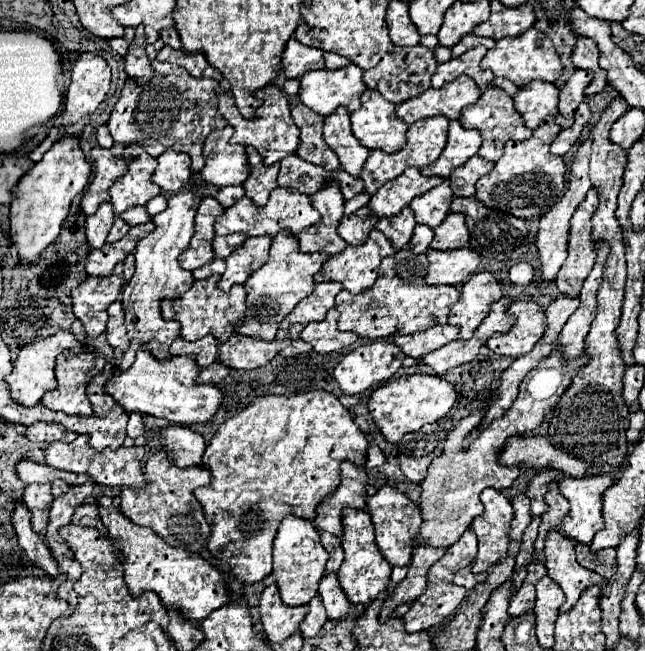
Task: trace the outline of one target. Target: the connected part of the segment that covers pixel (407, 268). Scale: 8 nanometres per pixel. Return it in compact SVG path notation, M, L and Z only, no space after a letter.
M409 248L397 250L393 256L381 262L379 280L365 292L353 296L347 290L341 290L335 298L335 308L339 310L339 328L351 330L361 338L381 340L389 338L395 332L415 334L423 332L437 324L447 324L451 306L459 300L459 290L455 286L429 286L425 284L427 276L427 256L415 256Z

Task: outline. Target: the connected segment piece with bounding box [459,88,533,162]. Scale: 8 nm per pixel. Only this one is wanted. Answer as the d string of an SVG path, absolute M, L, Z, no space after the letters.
M485 88L483 96L479 98L477 104L463 108L463 114L459 118L463 128L475 128L479 130L483 144L479 148L479 156L487 158L491 162L497 162L503 154L503 146L507 140L525 140L531 138L531 130L523 124L523 118L519 116L519 112L513 106L513 98L507 96L501 88Z

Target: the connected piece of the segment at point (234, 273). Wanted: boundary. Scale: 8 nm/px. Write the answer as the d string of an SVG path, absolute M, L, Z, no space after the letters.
M269 236L247 238L247 242L241 248L237 248L231 256L225 258L227 270L221 276L221 288L227 290L233 284L245 284L251 272L255 272L267 262L269 246L271 246Z

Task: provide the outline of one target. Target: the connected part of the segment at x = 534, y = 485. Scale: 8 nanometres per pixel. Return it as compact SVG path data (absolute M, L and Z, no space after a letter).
M549 468L549 470L543 470L543 472L537 472L537 474L531 478L525 496L531 500L531 514L533 514L533 516L541 516L541 514L545 512L545 508L547 508L547 504L545 504L547 484L549 484L551 480L555 480L555 478L561 480L563 474L561 474L559 470L551 470L551 468Z

